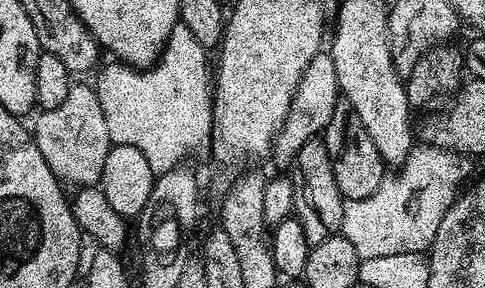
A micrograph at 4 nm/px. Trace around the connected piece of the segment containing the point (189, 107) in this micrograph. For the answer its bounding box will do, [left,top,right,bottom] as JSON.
[93,24,209,176]

